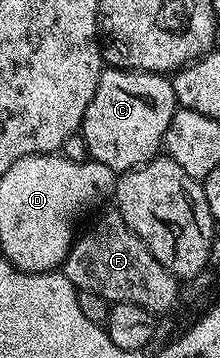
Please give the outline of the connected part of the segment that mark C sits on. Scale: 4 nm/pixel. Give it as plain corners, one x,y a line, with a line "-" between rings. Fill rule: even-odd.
103,68
80,130
91,158
115,171
137,169
146,164
159,156
175,108
174,87
169,76
136,69

